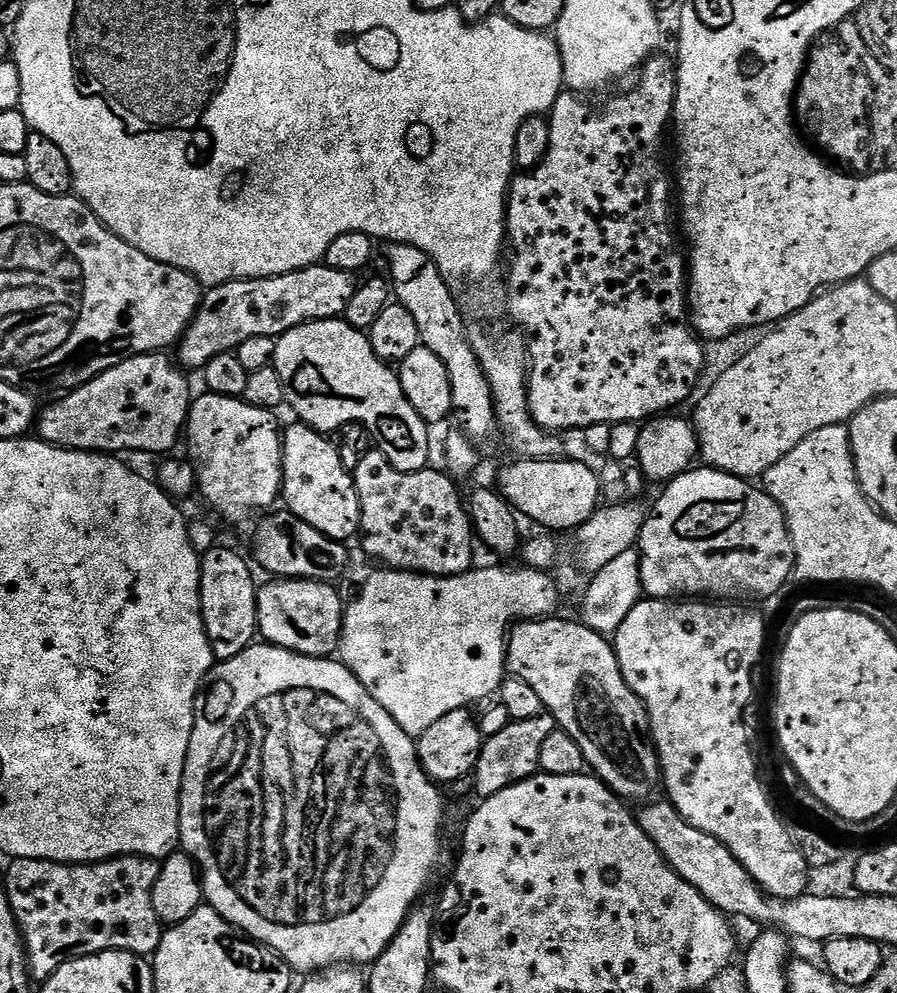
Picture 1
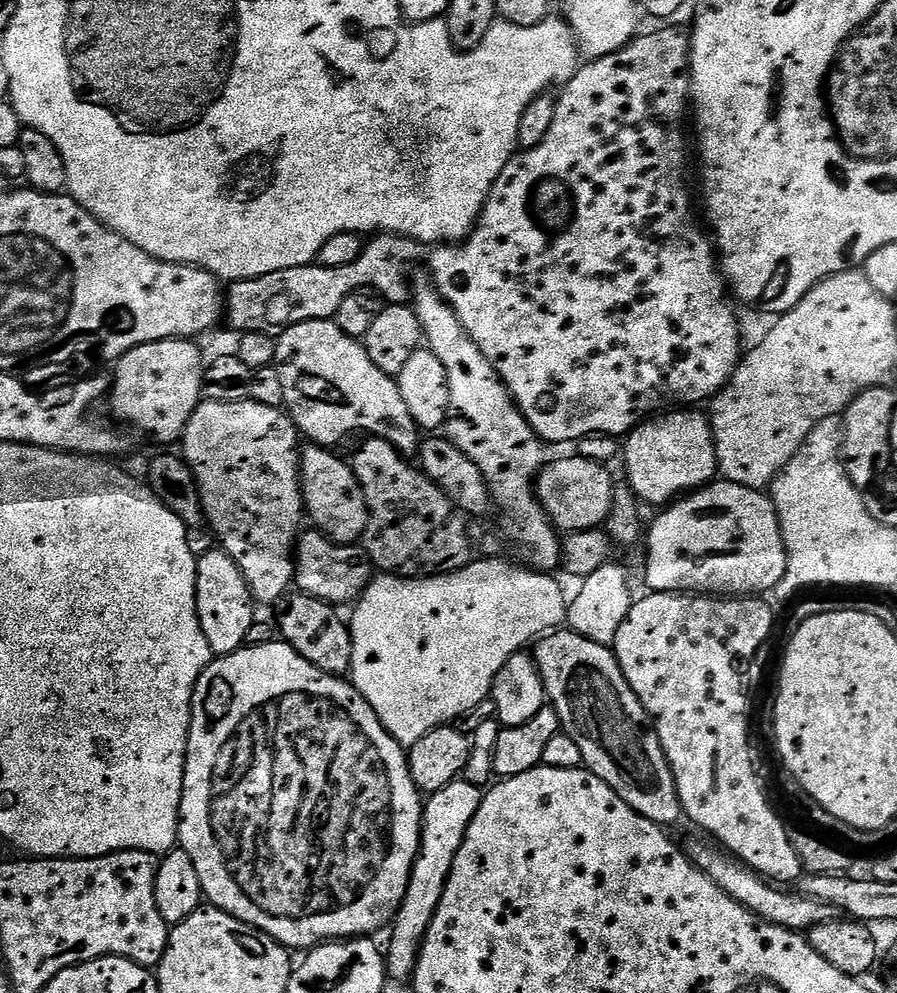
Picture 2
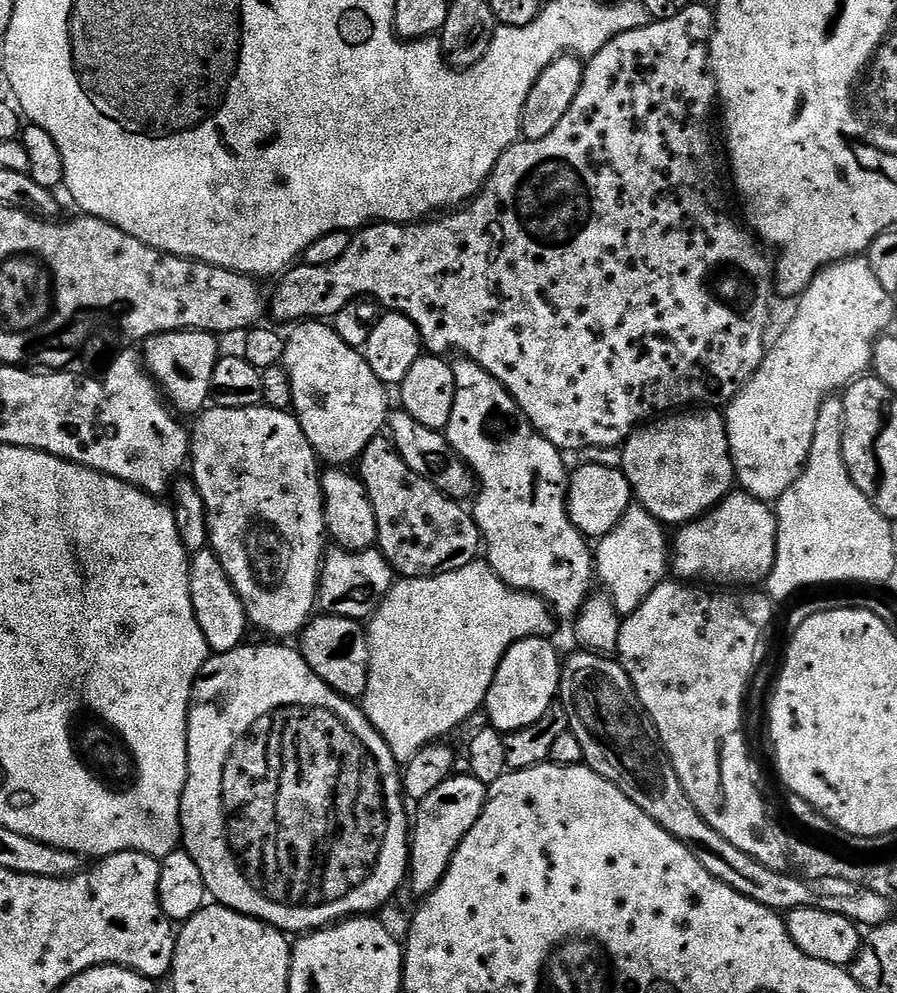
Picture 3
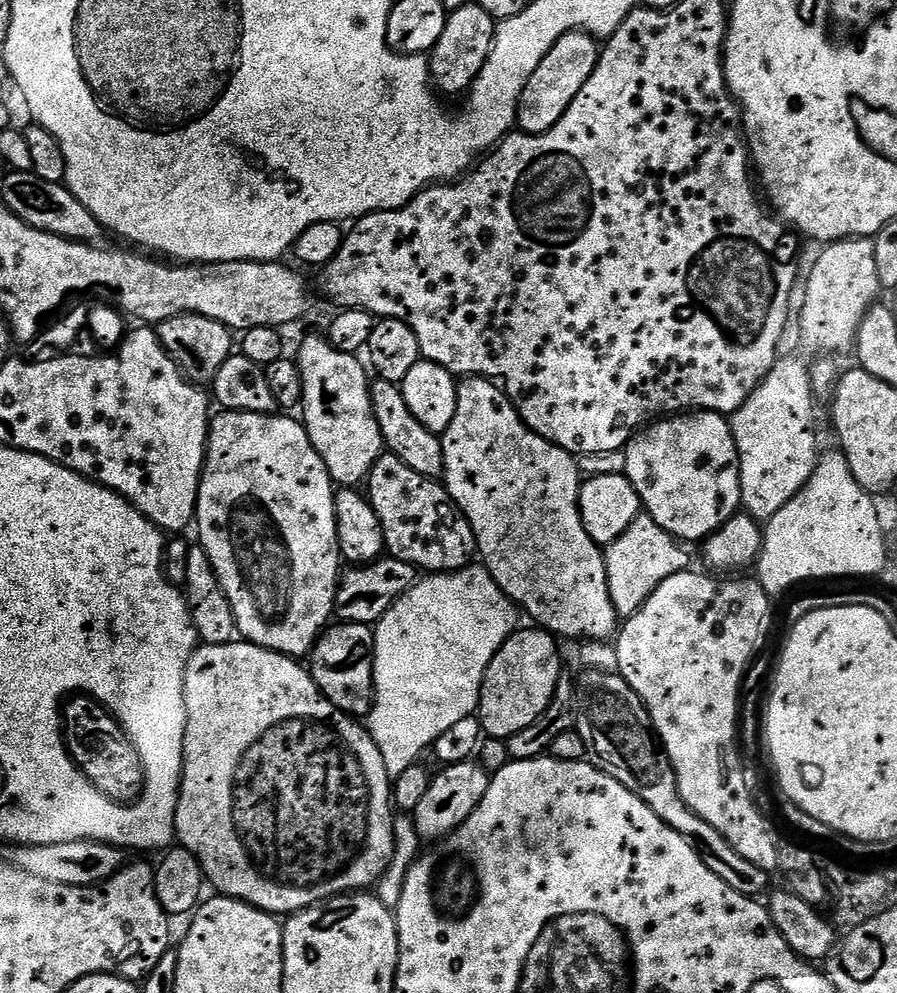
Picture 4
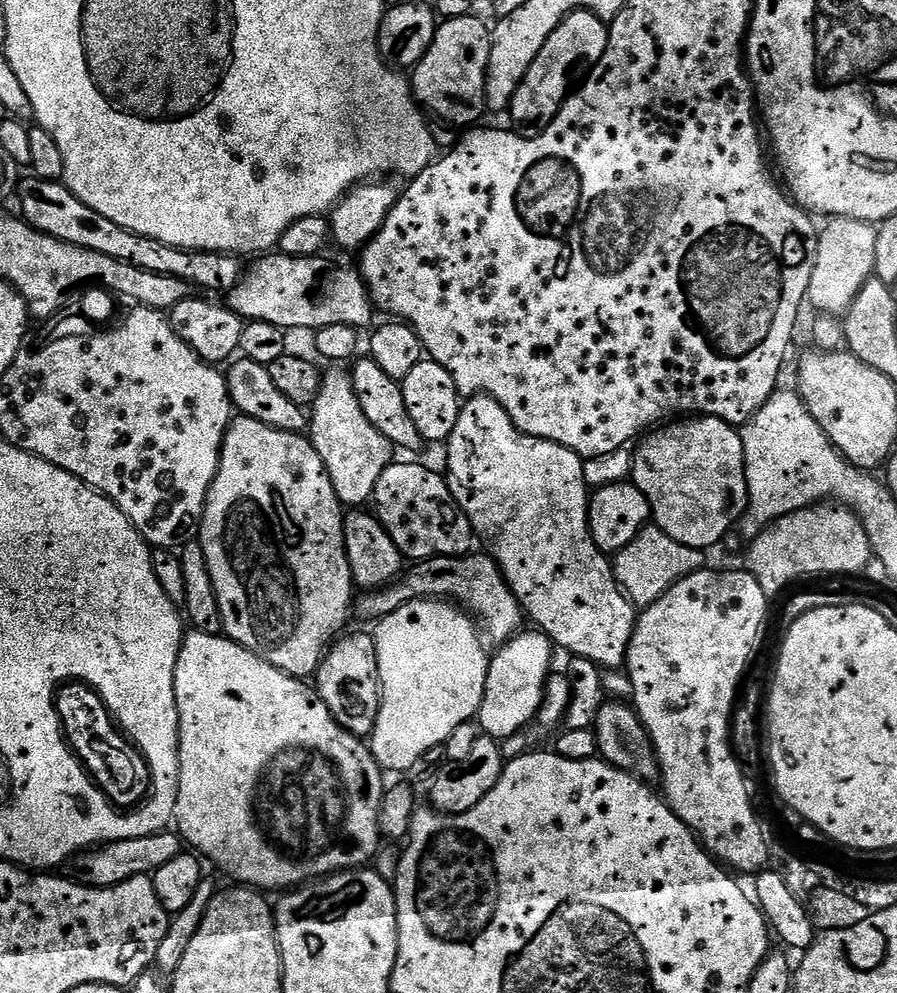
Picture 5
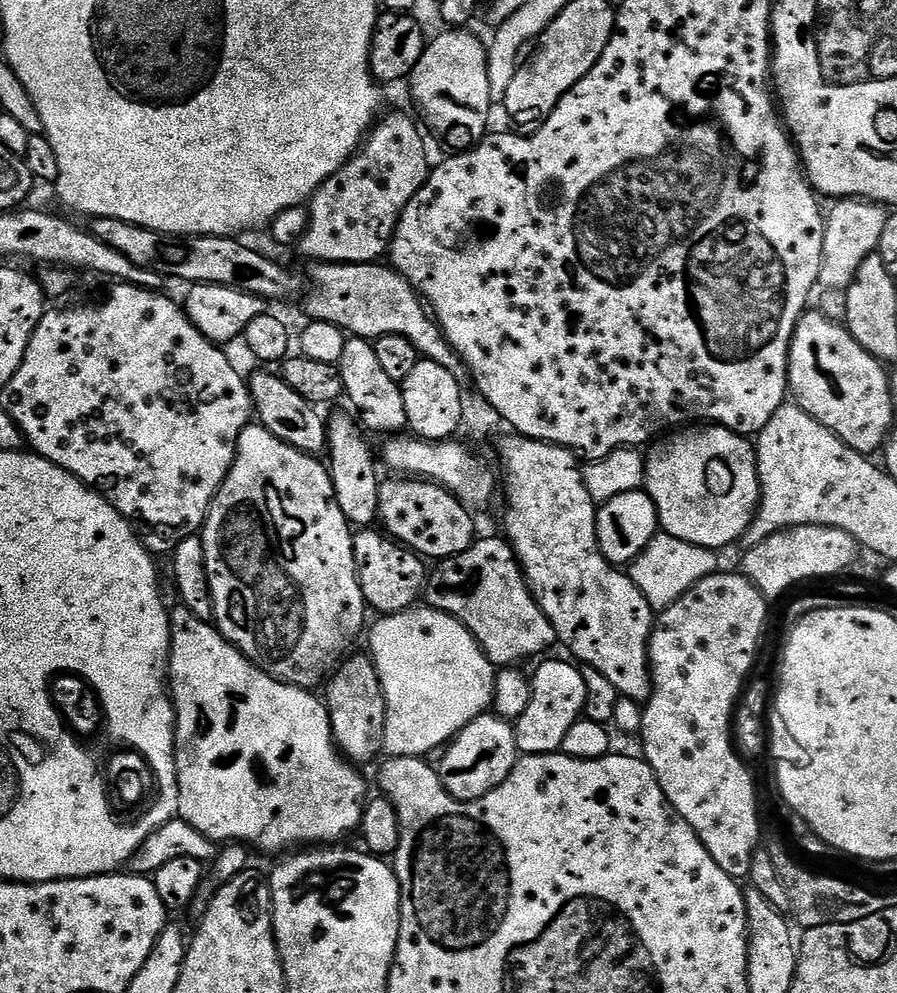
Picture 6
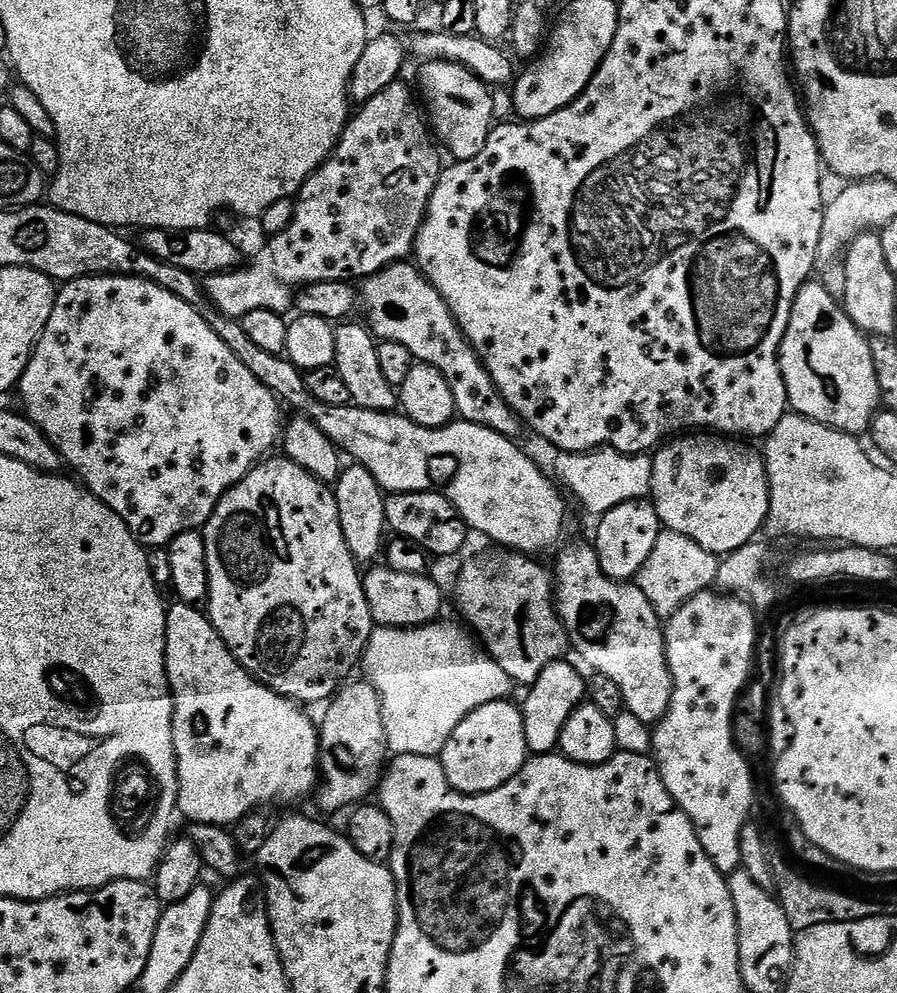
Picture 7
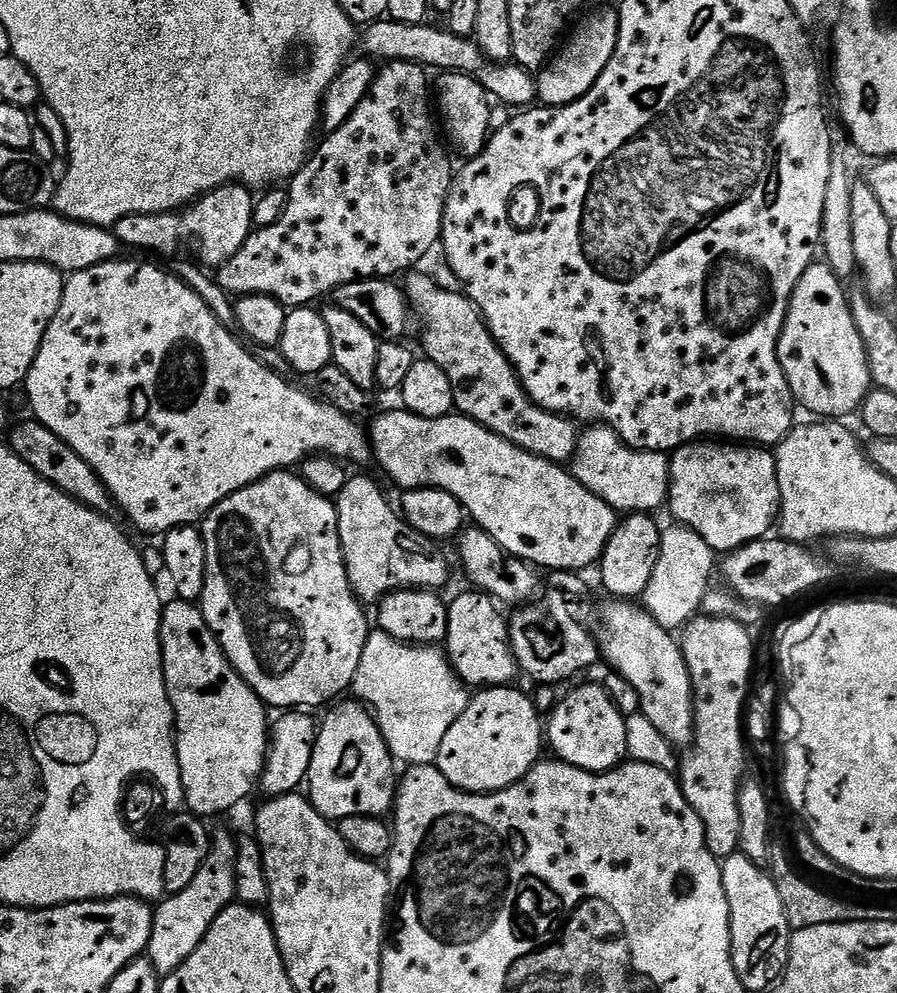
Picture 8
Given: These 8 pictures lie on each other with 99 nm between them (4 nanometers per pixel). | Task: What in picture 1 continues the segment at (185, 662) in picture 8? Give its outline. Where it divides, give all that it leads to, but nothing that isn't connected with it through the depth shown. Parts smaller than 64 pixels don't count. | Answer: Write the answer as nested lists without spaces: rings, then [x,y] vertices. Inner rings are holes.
[[[256,642],[242,654],[229,660],[221,660],[213,666],[208,671],[208,677],[204,680],[200,692],[196,696],[194,730],[190,734],[190,750],[186,754],[184,777],[180,787],[180,844],[183,851],[196,861],[202,877],[207,903],[214,911],[222,918],[226,918],[226,922],[239,928],[243,935],[255,940],[258,944],[265,944],[268,948],[273,948],[297,973],[315,974],[337,964],[368,966],[380,957],[386,950],[386,946],[390,946],[390,942],[398,934],[404,921],[408,919],[408,913],[423,897],[420,895],[423,894],[424,887],[432,880],[432,871],[435,870],[436,863],[440,860],[440,831],[444,828],[444,800],[440,797],[439,791],[441,792],[441,789],[436,781],[431,780],[422,770],[420,759],[416,753],[416,740],[408,736],[406,730],[402,730],[402,726],[398,726],[398,722],[394,722],[394,718],[390,718],[390,714],[386,714],[384,707],[371,696],[366,690],[366,686],[362,686],[362,682],[358,682],[358,678],[339,659],[300,656],[297,652],[291,652],[285,648],[275,648],[274,645],[267,642]]]

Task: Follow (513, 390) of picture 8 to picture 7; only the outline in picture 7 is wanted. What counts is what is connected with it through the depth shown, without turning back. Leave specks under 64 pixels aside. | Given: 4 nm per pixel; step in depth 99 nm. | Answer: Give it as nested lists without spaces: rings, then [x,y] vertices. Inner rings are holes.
[[[401,262],[376,272],[359,285],[358,300],[362,312],[368,315],[367,327],[377,341],[402,342],[410,350],[413,361],[434,366],[448,380],[454,394],[456,415],[461,420],[486,426],[503,436],[519,437],[522,421],[516,411],[504,401],[496,389],[494,378],[485,370],[484,364],[472,343],[458,326],[450,306],[434,290],[432,283],[420,273],[412,262]]]

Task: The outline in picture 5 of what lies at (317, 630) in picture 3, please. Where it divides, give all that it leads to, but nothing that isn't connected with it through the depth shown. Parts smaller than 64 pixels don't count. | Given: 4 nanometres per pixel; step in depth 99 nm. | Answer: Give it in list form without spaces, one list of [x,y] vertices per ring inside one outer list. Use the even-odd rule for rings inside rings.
[[[356,632],[353,636],[344,634],[333,643],[332,647],[324,653],[324,660],[314,677],[314,687],[320,693],[322,702],[330,710],[330,714],[350,734],[361,738],[371,737],[376,729],[378,714],[380,713],[380,677],[376,675],[378,670],[378,654],[376,653],[376,641],[371,635],[364,632]]]

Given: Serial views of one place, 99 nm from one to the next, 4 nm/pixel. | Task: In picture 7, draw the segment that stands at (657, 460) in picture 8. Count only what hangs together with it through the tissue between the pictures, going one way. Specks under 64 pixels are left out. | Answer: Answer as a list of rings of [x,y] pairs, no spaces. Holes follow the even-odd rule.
[[[611,446],[607,448],[593,449],[590,452],[563,452],[557,455],[554,464],[555,477],[565,489],[571,492],[584,504],[585,508],[594,516],[601,516],[621,505],[622,502],[645,499],[652,490],[653,464],[649,455],[628,456]]]

